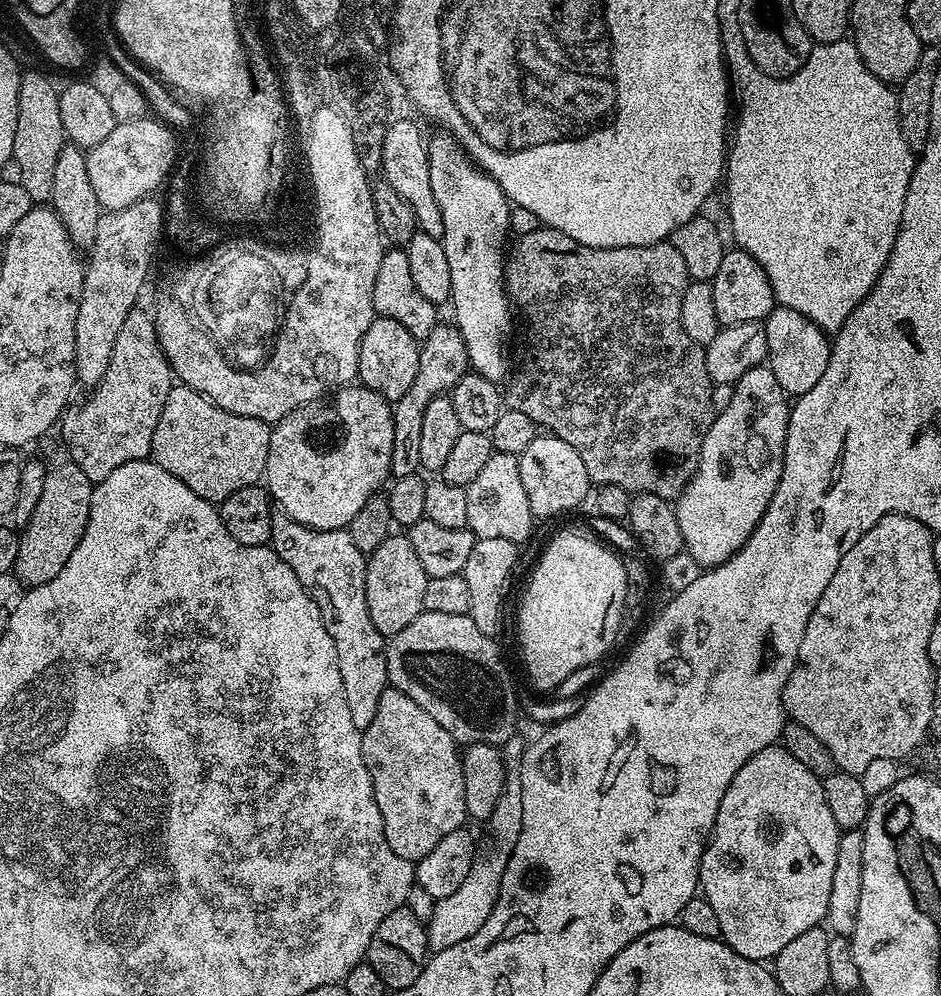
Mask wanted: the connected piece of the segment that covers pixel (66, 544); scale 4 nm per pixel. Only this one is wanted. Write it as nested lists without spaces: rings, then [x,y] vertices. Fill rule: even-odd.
[[[63,463],[57,468],[48,468],[46,478],[42,482],[42,495],[38,497],[38,506],[34,506],[30,522],[19,533],[20,545],[14,576],[17,576],[24,586],[50,582],[50,578],[54,578],[54,574],[58,574],[58,570],[66,566],[66,558],[74,554],[74,546],[78,546],[86,530],[90,514],[88,500],[92,497],[93,481],[88,480],[76,464]]]

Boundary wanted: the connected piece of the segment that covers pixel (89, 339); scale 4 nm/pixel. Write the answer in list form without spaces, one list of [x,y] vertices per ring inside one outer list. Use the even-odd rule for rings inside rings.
[[[145,198],[142,200],[139,200],[138,202],[134,202],[130,206],[126,206],[122,210],[114,210],[113,212],[105,211],[103,214],[100,215],[98,218],[98,234],[94,234],[94,242],[90,246],[90,251],[87,253],[89,256],[86,256],[86,267],[84,270],[84,285],[82,286],[82,290],[80,291],[80,305],[78,306],[78,318],[74,322],[74,354],[76,355],[76,379],[79,381],[79,383],[82,385],[85,384],[85,389],[91,390],[95,388],[96,383],[101,380],[104,377],[104,374],[106,372],[106,366],[110,362],[110,354],[114,354],[114,338],[118,338],[118,330],[122,330],[122,322],[126,320],[126,314],[130,314],[132,312],[132,309],[137,307],[138,301],[136,300],[140,296],[140,291],[144,288],[144,279],[148,276],[148,263],[152,260],[152,251],[156,248],[156,243],[160,242],[162,240],[162,233],[164,231],[164,205],[161,203],[159,199],[156,198]]]

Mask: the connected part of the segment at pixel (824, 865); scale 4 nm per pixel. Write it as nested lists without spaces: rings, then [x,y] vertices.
[[[773,746],[751,756],[742,766],[742,770],[734,774],[730,786],[726,786],[726,794],[722,794],[722,802],[718,806],[718,814],[712,827],[712,839],[704,849],[704,857],[700,863],[698,888],[704,899],[710,902],[714,914],[718,914],[720,936],[724,943],[731,946],[738,954],[742,954],[742,958],[768,962],[780,953],[782,946],[798,938],[798,934],[806,934],[806,930],[823,925],[826,906],[830,906],[830,885],[834,879],[834,861],[838,859],[841,831],[834,822],[834,814],[830,814],[830,802],[826,802],[821,777],[810,774],[810,770],[806,770],[806,766],[802,766],[802,762],[794,758],[794,754],[787,752],[783,746]]]

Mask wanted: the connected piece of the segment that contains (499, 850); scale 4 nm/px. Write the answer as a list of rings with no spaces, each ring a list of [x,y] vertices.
[[[517,734],[502,745],[504,757],[504,789],[498,798],[492,816],[486,822],[493,836],[492,845],[488,848],[488,857],[477,859],[470,874],[466,874],[466,882],[454,890],[454,894],[446,894],[446,898],[436,901],[434,914],[426,921],[429,949],[439,950],[446,946],[454,946],[454,942],[462,942],[474,934],[490,918],[490,910],[494,910],[496,899],[500,897],[500,883],[506,870],[506,862],[514,850],[522,830],[522,778],[520,763],[524,757],[526,740]]]

